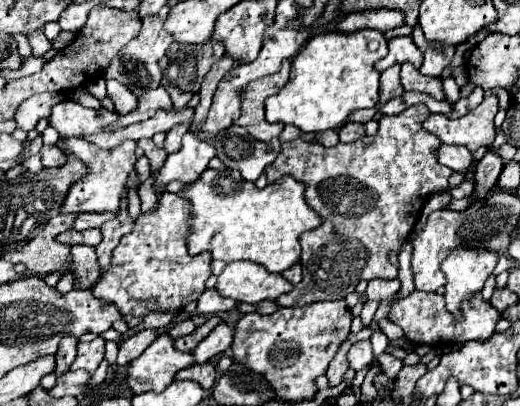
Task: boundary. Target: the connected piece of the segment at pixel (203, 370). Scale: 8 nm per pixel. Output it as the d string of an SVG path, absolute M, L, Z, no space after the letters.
M206 362L206 364L194 364L176 374L176 380L196 380L204 390L210 390L216 380L216 368Z

